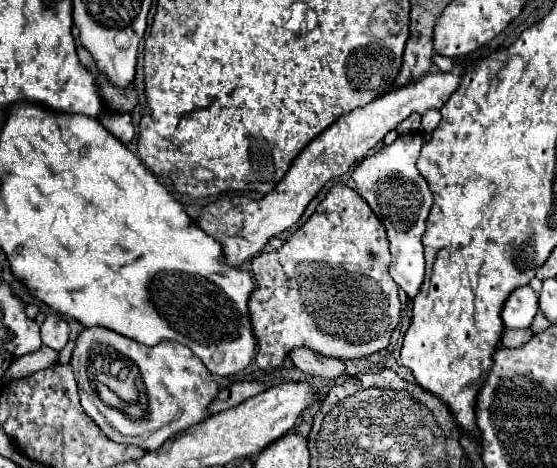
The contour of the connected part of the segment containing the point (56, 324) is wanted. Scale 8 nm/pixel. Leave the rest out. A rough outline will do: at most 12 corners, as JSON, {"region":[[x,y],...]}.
{"region":[[59,313],[41,323],[43,345],[61,351],[69,325]]}

